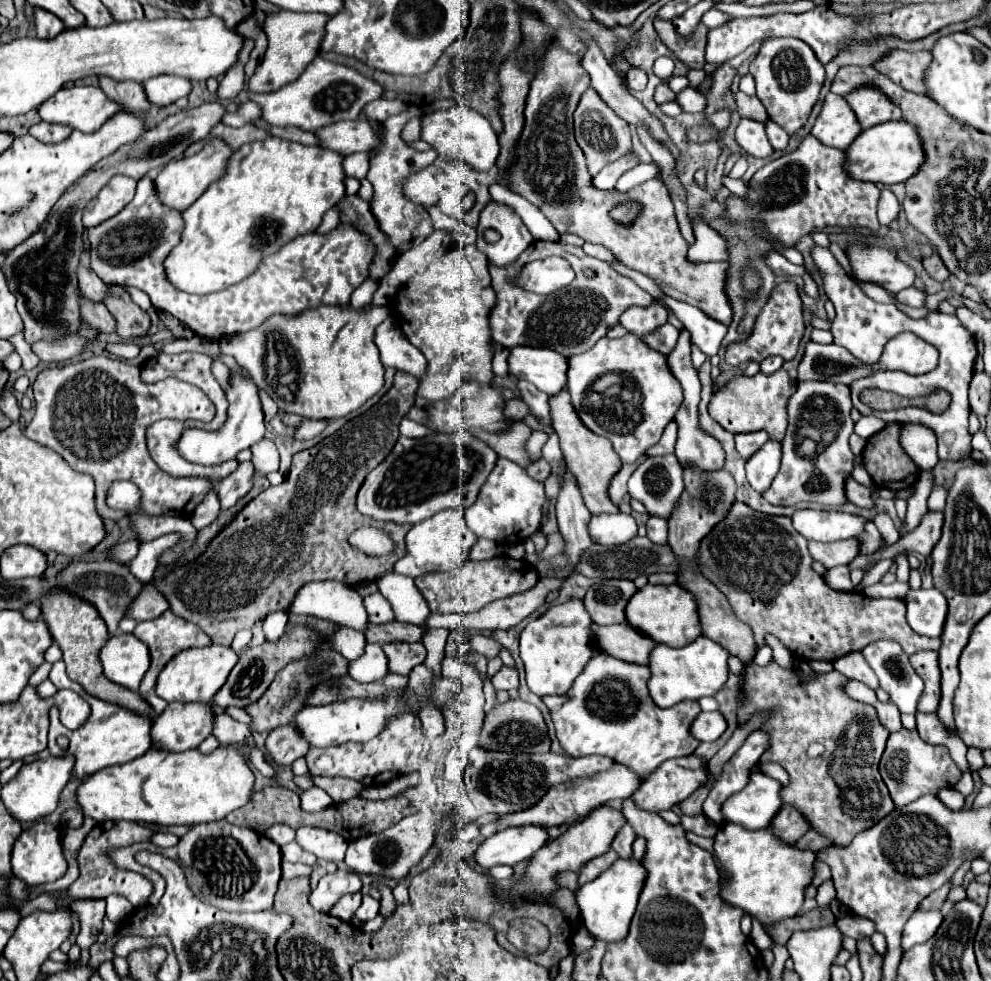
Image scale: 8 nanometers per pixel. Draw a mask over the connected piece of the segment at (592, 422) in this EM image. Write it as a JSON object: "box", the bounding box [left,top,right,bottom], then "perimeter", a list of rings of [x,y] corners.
{"box":[567,334,683,462],"perimeter":[[[625,334],[617,340],[601,338],[591,350],[579,356],[571,356],[567,370],[567,386],[571,392],[571,402],[583,424],[595,434],[609,438],[621,462],[635,462],[641,454],[645,454],[643,450],[651,448],[661,438],[663,428],[667,426],[667,422],[673,420],[679,404],[683,402],[683,388],[669,372],[665,354],[649,348],[643,340],[631,334]]]}

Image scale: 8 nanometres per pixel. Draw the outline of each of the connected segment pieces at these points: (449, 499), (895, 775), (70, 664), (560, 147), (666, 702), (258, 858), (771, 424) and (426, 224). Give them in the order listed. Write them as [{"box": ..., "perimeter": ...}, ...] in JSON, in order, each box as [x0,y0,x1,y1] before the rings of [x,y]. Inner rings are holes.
[{"box":[357,432,497,524],"perimeter":[[[431,432],[417,440],[399,436],[391,454],[387,454],[383,464],[379,464],[367,474],[363,486],[359,488],[357,510],[375,520],[395,522],[395,524],[417,524],[421,520],[431,518],[435,512],[447,510],[447,508],[465,510],[475,502],[479,488],[483,486],[483,482],[487,480],[489,472],[495,466],[495,460],[497,460],[497,454],[485,442],[473,438],[469,432],[457,432],[457,434]]]},{"box":[879,728,963,808],"perimeter":[[[905,728],[901,732],[895,732],[889,736],[887,748],[885,748],[881,764],[879,764],[879,772],[881,772],[881,778],[887,784],[889,794],[897,808],[917,800],[919,796],[937,794],[937,790],[943,786],[951,788],[963,774],[957,768],[957,764],[951,760],[947,748],[927,744],[925,740],[919,738],[917,730],[905,730]]]},{"box":[41,590,155,718],"perimeter":[[[55,590],[47,596],[43,596],[43,600],[41,600],[41,620],[47,624],[51,638],[59,644],[59,648],[63,652],[63,660],[67,664],[67,674],[71,680],[79,682],[89,694],[93,694],[99,700],[127,706],[127,710],[131,710],[139,716],[147,716],[147,718],[155,716],[155,712],[151,712],[151,706],[139,692],[133,692],[119,684],[113,684],[111,680],[107,680],[103,676],[99,652],[101,652],[103,644],[107,642],[109,632],[107,632],[107,626],[103,624],[101,616],[95,612],[95,608],[89,602],[83,602],[63,590]]]},{"box":[509,40,731,326],"perimeter":[[[553,40],[539,60],[539,68],[527,96],[525,128],[517,144],[517,164],[513,164],[509,172],[511,190],[519,194],[519,182],[539,182],[535,192],[541,194],[537,202],[533,198],[533,204],[541,208],[545,218],[551,220],[559,234],[571,232],[587,242],[603,244],[615,254],[619,262],[653,278],[655,284],[671,298],[695,304],[695,308],[699,308],[713,320],[719,320],[729,326],[731,306],[723,292],[727,262],[687,262],[685,254],[689,244],[683,240],[679,224],[675,224],[671,198],[667,194],[667,188],[659,180],[647,180],[625,194],[589,188],[591,176],[585,166],[585,156],[573,138],[573,112],[581,94],[589,86],[591,76],[581,66],[581,56],[571,54],[557,40]],[[623,200],[639,200],[639,204],[643,204],[643,212],[627,228],[623,228],[623,224],[615,224],[609,214],[611,208],[615,208],[615,204],[623,204]]]},{"box":[647,636,729,708],"perimeter":[[[699,636],[695,642],[683,648],[657,644],[657,648],[649,656],[651,678],[647,680],[647,688],[653,702],[659,708],[671,708],[681,700],[699,700],[703,696],[713,696],[727,680],[727,658],[729,652],[707,636]]]},{"box":[113,820,281,912],"perimeter":[[[219,820],[193,826],[173,848],[157,848],[151,842],[141,842],[133,844],[127,850],[115,850],[113,860],[115,864],[119,864],[119,868],[135,870],[153,882],[153,894],[149,898],[149,904],[155,906],[163,896],[163,878],[157,876],[155,870],[141,866],[135,860],[135,854],[139,850],[171,856],[177,864],[187,868],[197,884],[197,898],[205,904],[227,912],[263,912],[273,908],[273,896],[281,878],[281,850],[275,842],[267,840],[267,836],[251,828],[233,826],[227,820]]]},{"box":[709,368,797,440],"perimeter":[[[783,368],[771,376],[765,376],[761,372],[751,378],[735,376],[731,382],[727,382],[721,390],[713,394],[709,402],[709,414],[715,422],[719,422],[725,430],[733,434],[765,430],[769,432],[771,440],[783,440],[785,428],[787,428],[785,404],[789,396],[795,392],[795,388],[797,388],[797,382],[791,380]]]},{"box":[367,108,435,254],"perimeter":[[[409,108],[407,112],[391,116],[381,124],[383,142],[381,142],[379,150],[371,156],[369,172],[367,172],[367,180],[373,184],[373,198],[369,202],[371,212],[379,224],[379,230],[389,238],[391,246],[395,248],[395,254],[401,254],[401,248],[403,248],[403,252],[411,250],[415,244],[419,244],[421,240],[425,240],[429,234],[435,232],[427,210],[421,204],[415,204],[413,200],[407,200],[407,196],[403,196],[403,184],[405,184],[407,176],[415,174],[419,168],[427,168],[427,164],[433,164],[433,160],[435,160],[435,150],[417,152],[401,140],[403,126],[407,124],[407,120],[411,120],[415,116],[419,116],[419,110]]]}]

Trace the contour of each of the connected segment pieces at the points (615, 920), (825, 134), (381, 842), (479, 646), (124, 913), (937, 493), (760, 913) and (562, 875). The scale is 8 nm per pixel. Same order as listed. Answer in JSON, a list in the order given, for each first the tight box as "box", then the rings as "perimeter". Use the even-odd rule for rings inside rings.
[{"box":[577,860,645,944],"perimeter":[[[617,860],[611,868],[607,868],[599,878],[579,886],[577,890],[577,906],[581,910],[581,920],[585,928],[597,938],[607,944],[625,940],[627,928],[637,908],[637,898],[643,888],[645,870],[637,860]]]},{"box":[811,92,861,150],"perimeter":[[[829,92],[825,96],[823,108],[815,120],[811,134],[827,146],[845,150],[859,132],[861,132],[861,126],[855,118],[853,110],[845,102],[845,98]]]},{"box":[345,810,439,880],"perimeter":[[[433,810],[431,812],[417,812],[413,816],[403,818],[401,822],[393,824],[391,828],[387,828],[379,834],[371,834],[371,836],[363,836],[359,840],[353,840],[347,848],[345,864],[359,874],[373,874],[373,876],[379,876],[379,878],[399,880],[409,872],[409,868],[413,864],[417,864],[421,860],[421,856],[433,844],[433,840],[435,840],[435,820],[439,820],[439,818]]]},{"box":[469,634,501,660],"perimeter":[[[473,634],[473,636],[469,638],[469,644],[471,644],[471,648],[473,648],[477,654],[485,656],[487,660],[493,658],[493,656],[497,656],[497,652],[501,650],[501,646],[499,646],[495,640],[491,640],[491,638],[483,636],[483,634]]]},{"box":[105,895,133,923],"perimeter":[[[111,895],[105,899],[106,917],[114,923],[120,923],[123,919],[133,912],[132,904],[122,896]]]},{"box":[927,486,947,511],"perimeter":[[[935,486],[933,488],[933,492],[931,492],[931,496],[929,496],[927,501],[927,506],[930,511],[943,511],[945,508],[945,498],[947,498],[947,492],[945,492],[945,488],[941,488],[941,486]]]},{"box":[715,824,815,928],"perimeter":[[[723,824],[715,834],[715,858],[721,864],[725,880],[721,884],[721,900],[741,908],[759,920],[765,928],[793,918],[803,904],[805,886],[811,882],[815,854],[781,844],[767,828],[745,830],[737,824]]]},{"box":[555,872,577,890],"perimeter":[[[559,872],[555,876],[555,882],[559,882],[561,886],[565,886],[569,890],[577,890],[577,874],[575,872]]]}]

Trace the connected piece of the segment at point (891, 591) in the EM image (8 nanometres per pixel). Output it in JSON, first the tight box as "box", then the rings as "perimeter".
{"box":[865,582,909,600],"perimeter":[[[893,582],[893,584],[873,584],[865,588],[865,596],[869,598],[893,598],[893,600],[905,600],[909,592],[909,586],[903,582]]]}

